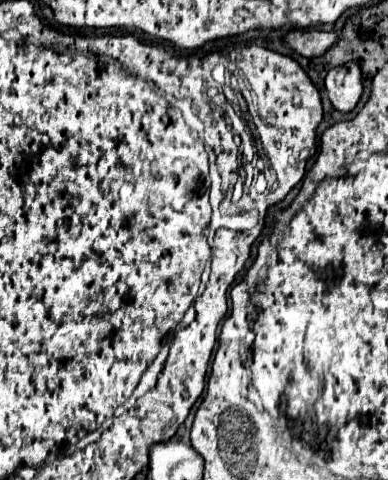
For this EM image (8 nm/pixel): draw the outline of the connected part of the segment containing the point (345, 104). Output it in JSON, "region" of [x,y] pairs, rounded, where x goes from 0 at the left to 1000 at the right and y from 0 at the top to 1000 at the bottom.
{"region":[[[907,125],[856,142],[835,167],[835,179],[856,221],[876,233],[902,233],[928,213],[938,188],[928,129]]]}

